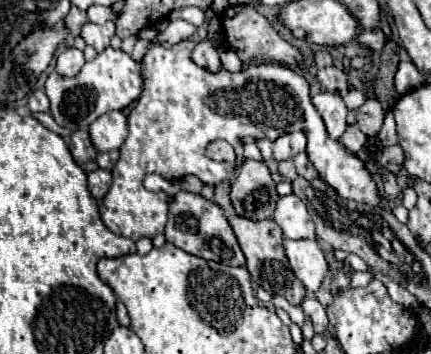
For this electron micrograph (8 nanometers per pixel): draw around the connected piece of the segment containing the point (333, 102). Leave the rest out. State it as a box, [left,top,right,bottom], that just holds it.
[312,92,348,140]

